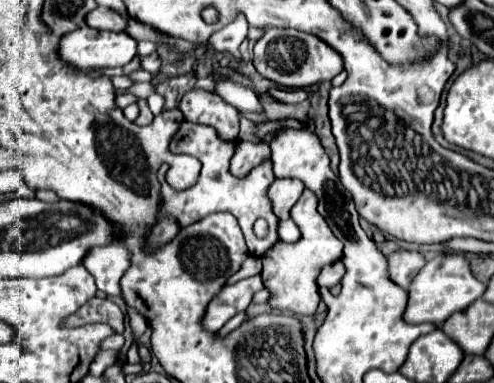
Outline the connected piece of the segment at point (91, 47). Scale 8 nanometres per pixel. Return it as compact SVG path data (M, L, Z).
M79 27L67 35L61 37L57 55L61 61L69 67L75 67L79 71L93 71L93 69L105 69L105 67L123 67L127 65L137 53L137 41L131 39L127 33L113 33L113 31L99 31L91 27Z

